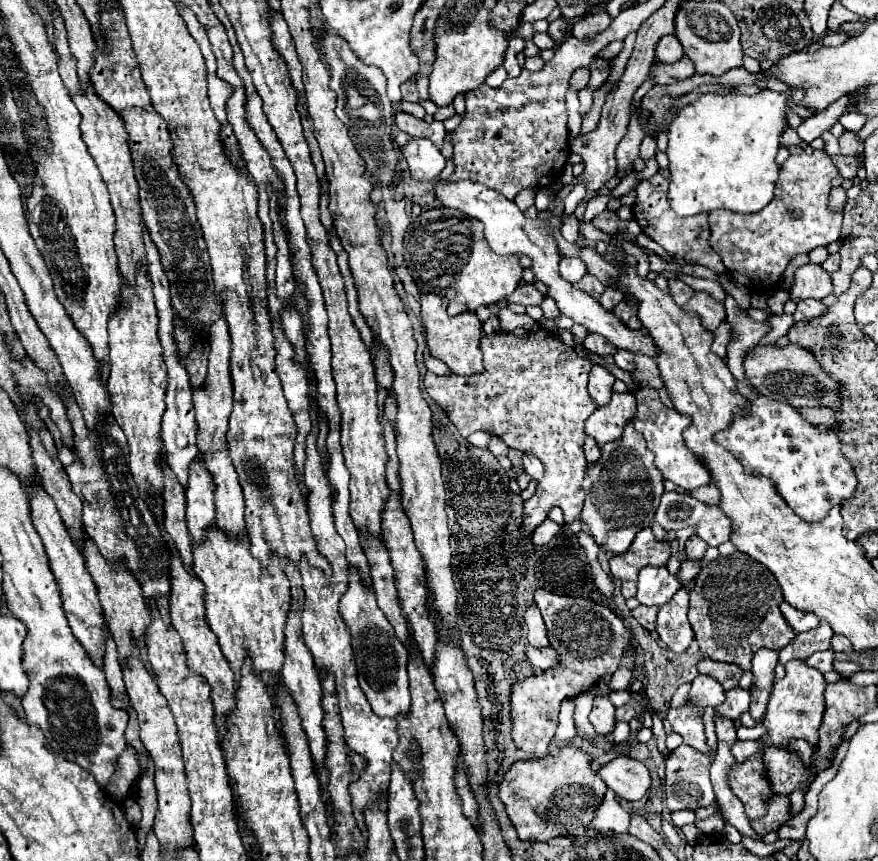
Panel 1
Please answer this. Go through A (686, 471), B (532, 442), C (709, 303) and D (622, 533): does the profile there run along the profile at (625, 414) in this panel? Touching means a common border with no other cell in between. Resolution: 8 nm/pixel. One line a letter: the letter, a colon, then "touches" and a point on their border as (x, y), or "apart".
A: touches (635, 405)
B: touches (585, 422)
C: apart
D: touches (619, 436)

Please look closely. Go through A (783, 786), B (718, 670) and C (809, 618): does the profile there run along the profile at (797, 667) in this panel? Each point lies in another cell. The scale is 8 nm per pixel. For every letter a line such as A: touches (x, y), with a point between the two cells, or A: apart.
A: touches (777, 747)
B: apart
C: apart

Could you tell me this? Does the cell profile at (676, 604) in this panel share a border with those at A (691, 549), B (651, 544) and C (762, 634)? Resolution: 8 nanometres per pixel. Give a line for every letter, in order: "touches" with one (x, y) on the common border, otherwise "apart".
A: apart
B: apart
C: touches (687, 615)

